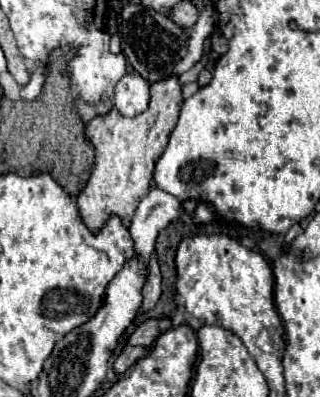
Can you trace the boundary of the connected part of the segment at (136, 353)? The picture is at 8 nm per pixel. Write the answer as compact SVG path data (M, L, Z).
M127 345L127 347L123 349L123 353L117 357L117 361L113 363L115 373L123 373L123 371L129 369L131 365L135 365L137 359L141 359L141 357L145 357L145 355L147 355L147 349L145 349L145 347L131 347L131 345Z

